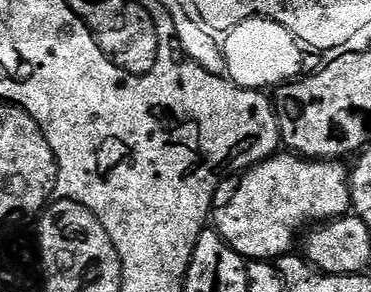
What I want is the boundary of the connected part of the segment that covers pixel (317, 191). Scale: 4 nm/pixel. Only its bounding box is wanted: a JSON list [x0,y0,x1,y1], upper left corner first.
[214,152,352,260]

